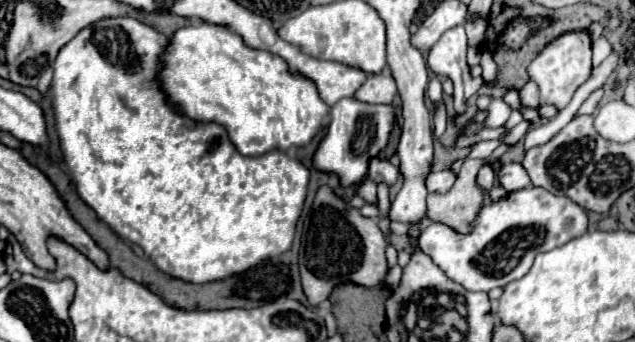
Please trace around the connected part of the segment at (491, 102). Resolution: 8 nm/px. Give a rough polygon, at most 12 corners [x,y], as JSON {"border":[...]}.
{"border":[[479,96],[479,110],[487,110],[487,128],[503,126],[511,106],[503,100]]}

